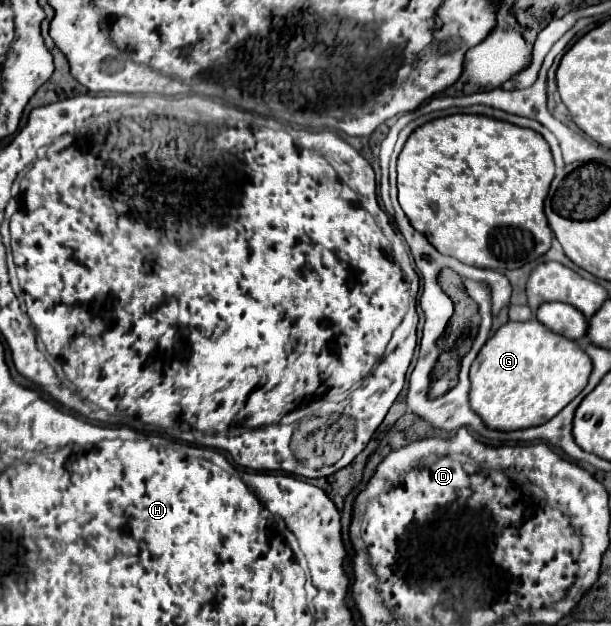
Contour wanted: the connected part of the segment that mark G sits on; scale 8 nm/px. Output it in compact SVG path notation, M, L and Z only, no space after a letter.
M537 320L507 322L487 340L487 344L481 348L481 352L471 364L469 404L471 410L479 414L485 426L491 430L511 432L511 430L533 428L557 416L587 386L589 374L591 374L589 356L585 354L583 346L577 344L575 340L551 332Z

